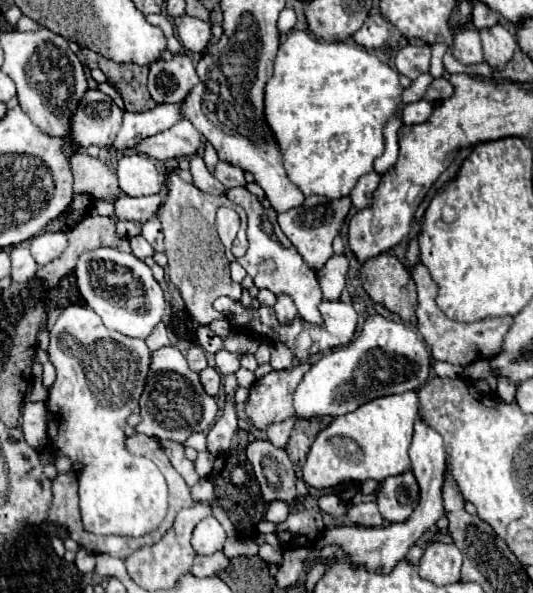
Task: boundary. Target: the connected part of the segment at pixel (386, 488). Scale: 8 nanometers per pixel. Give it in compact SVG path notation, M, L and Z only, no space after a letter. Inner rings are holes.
M413 472L391 476L381 482L377 494L379 512L389 522L405 522L419 502L419 486Z

